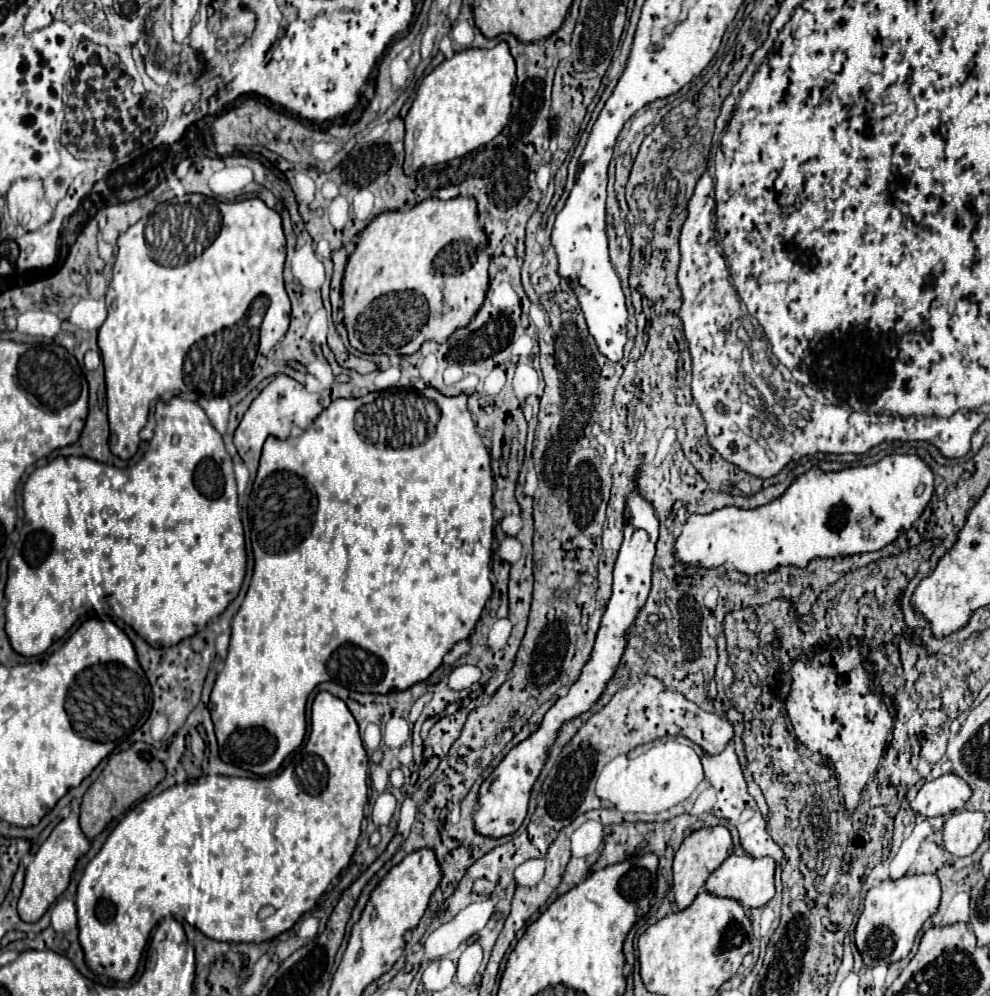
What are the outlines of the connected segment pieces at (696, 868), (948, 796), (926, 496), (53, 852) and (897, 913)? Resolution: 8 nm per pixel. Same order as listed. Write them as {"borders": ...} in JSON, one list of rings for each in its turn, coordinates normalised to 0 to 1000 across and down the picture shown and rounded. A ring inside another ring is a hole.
{"borders":[[[[711,830],[707,834],[701,834],[691,842],[687,852],[681,858],[681,887],[679,895],[683,901],[685,913],[693,913],[705,899],[705,895],[711,891],[715,879],[729,868],[729,864],[737,858],[739,854],[739,838],[733,830]]],[[[958,776],[943,784],[935,784],[929,790],[925,802],[919,804],[919,810],[923,816],[933,820],[958,820],[966,814],[972,814],[980,798],[982,794],[976,784]]],[[[897,457],[877,469],[859,469],[844,475],[832,475],[820,469],[808,477],[790,499],[764,511],[731,509],[715,517],[699,517],[683,541],[683,561],[693,567],[725,569],[731,565],[741,567],[747,575],[766,577],[776,575],[790,567],[814,569],[824,559],[865,557],[877,553],[889,553],[897,545],[905,543],[921,525],[933,515],[943,497],[943,473],[927,457]]],[[[75,808],[71,820],[61,824],[55,830],[51,840],[40,848],[38,856],[34,858],[34,864],[26,872],[24,893],[22,893],[22,899],[20,899],[20,905],[18,905],[18,917],[20,917],[22,925],[36,927],[48,915],[48,911],[67,895],[77,864],[89,852],[91,852],[91,846],[89,846],[89,842],[85,840],[85,836],[79,830],[79,808]]],[[[913,879],[905,885],[891,885],[887,891],[881,891],[875,897],[873,903],[873,915],[869,917],[867,929],[865,929],[865,951],[877,971],[885,971],[887,967],[903,967],[913,963],[927,939],[927,935],[933,931],[933,927],[947,915],[949,909],[949,883],[945,879]]]]}

